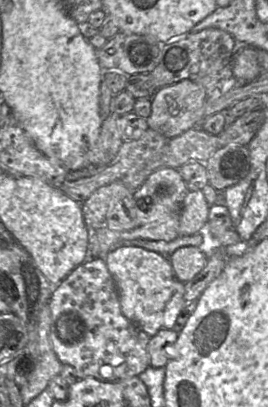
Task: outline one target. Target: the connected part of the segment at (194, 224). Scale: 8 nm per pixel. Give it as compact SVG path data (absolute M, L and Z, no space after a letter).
M202 190L189 191L184 198L179 218L180 236L198 234L208 221L210 207Z

